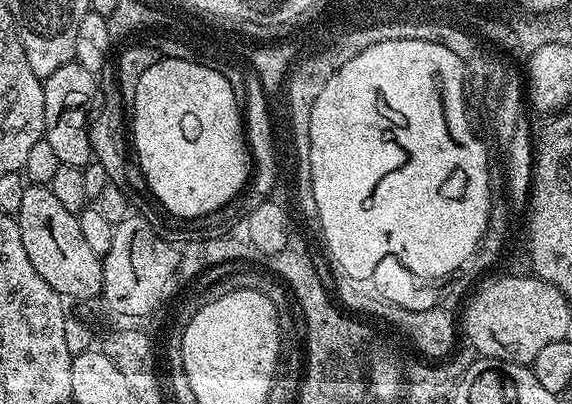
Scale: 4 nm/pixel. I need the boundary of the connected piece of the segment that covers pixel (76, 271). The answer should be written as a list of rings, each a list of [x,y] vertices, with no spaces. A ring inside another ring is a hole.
[[[44,184],[25,185],[22,192],[22,208],[18,215],[22,248],[34,264],[34,272],[54,288],[65,299],[101,297],[103,288],[103,264],[101,255],[90,248],[82,237],[80,219],[66,212],[63,204],[55,198],[54,192]]]

